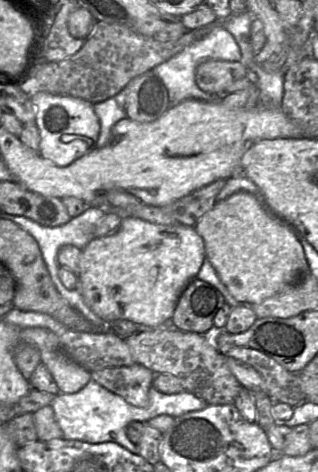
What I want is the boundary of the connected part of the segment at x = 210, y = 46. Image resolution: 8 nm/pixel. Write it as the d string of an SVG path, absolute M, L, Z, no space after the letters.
M215 27L203 39L194 42L169 60L154 67L151 71L164 83L169 93L170 106L195 99L205 102L217 102L226 96L217 96L202 91L195 81L197 67L209 60L237 62L241 59L240 47L232 34L223 27Z

